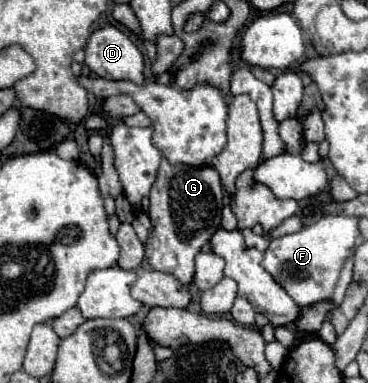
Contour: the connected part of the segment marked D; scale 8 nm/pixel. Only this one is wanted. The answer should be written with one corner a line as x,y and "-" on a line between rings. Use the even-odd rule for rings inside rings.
105,25
97,29
85,47
87,67
103,79
123,79
143,85
143,55
137,45
117,27

